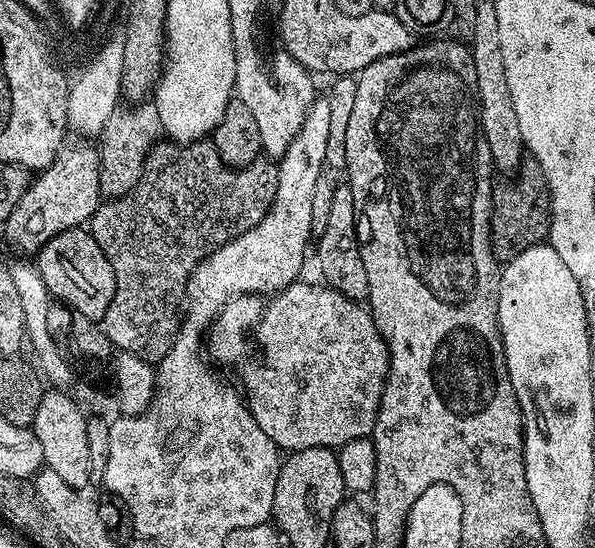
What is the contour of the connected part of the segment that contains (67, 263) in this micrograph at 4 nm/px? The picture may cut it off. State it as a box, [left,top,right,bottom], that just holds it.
[37,228,113,320]

